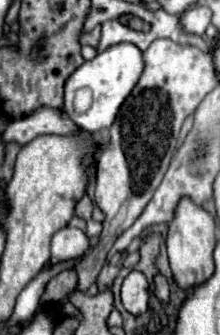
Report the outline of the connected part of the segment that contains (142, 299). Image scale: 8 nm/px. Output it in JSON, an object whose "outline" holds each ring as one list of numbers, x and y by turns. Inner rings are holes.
{"outline":[[130,271,122,283,120,297,122,297,122,305,128,313,132,313,136,317,146,313,146,309,148,309,148,281,146,281,144,273]]}

